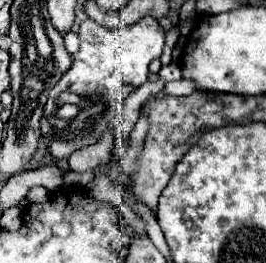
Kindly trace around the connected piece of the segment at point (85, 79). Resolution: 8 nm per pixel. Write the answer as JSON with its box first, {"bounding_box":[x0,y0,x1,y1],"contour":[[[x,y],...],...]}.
{"bounding_box":[41,17,165,161],"contour":[[[143,17],[143,21],[135,25],[121,25],[119,29],[105,29],[97,21],[87,19],[79,27],[79,51],[73,53],[73,63],[71,67],[63,73],[63,79],[51,89],[49,99],[43,107],[43,117],[41,117],[41,135],[49,137],[49,153],[53,161],[67,159],[73,151],[93,145],[99,141],[99,137],[107,131],[109,123],[119,115],[119,109],[123,101],[139,89],[149,75],[149,63],[157,57],[161,57],[163,47],[165,47],[165,29],[159,25],[159,21],[151,17]]]}

